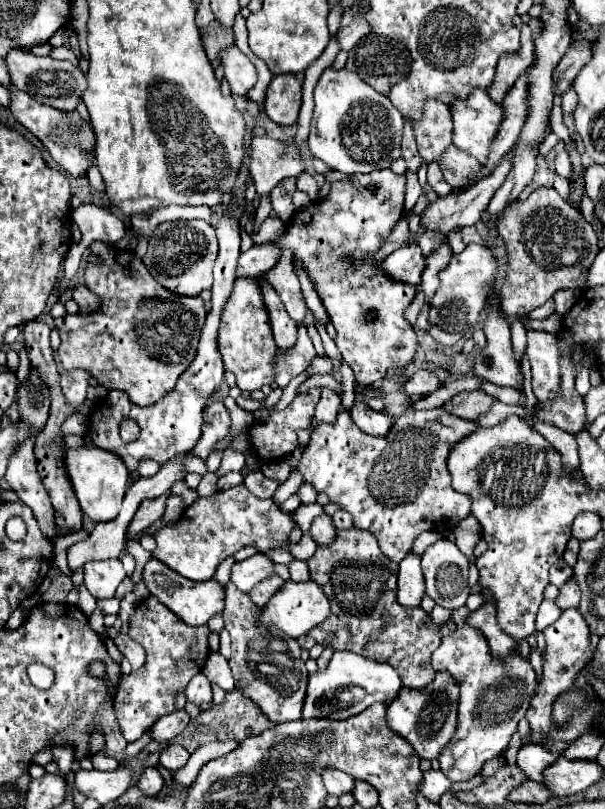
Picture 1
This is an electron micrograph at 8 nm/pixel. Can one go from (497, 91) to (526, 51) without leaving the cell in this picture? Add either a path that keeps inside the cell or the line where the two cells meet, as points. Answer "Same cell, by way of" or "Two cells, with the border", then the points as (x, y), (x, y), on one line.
Same cell, by way of (523, 64)

